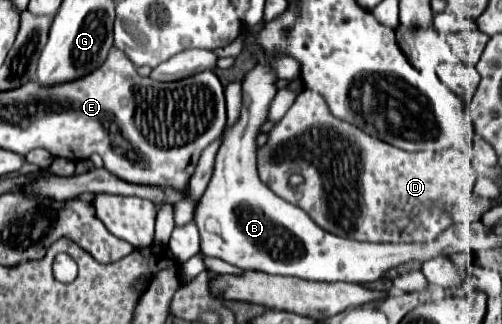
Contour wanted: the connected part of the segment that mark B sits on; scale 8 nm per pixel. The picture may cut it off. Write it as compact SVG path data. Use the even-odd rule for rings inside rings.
M267 61L257 63L243 79L243 109L239 119L225 129L221 147L215 155L213 175L205 189L205 193L199 197L199 203L195 207L195 225L199 229L201 237L201 253L209 257L219 257L239 269L255 269L271 275L291 275L301 277L309 281L349 281L349 283L371 283L381 279L389 269L399 267L409 261L427 261L437 255L453 255L463 253L465 245L457 235L455 227L445 229L437 239L427 243L361 243L353 239L337 237L319 225L299 207L291 205L289 201L277 197L261 179L257 173L257 135L263 123L267 123L271 101L277 93L277 73Z

